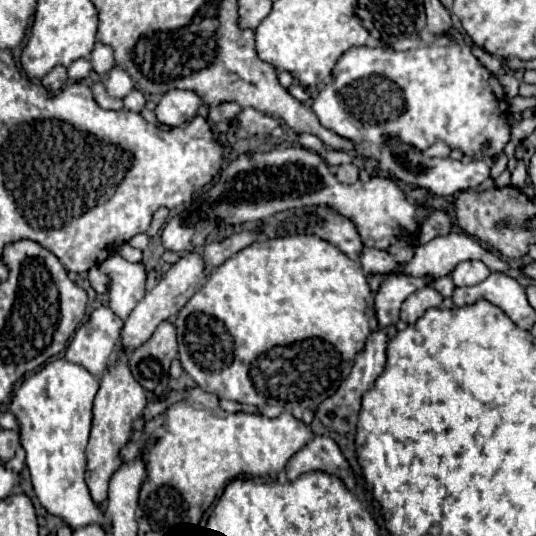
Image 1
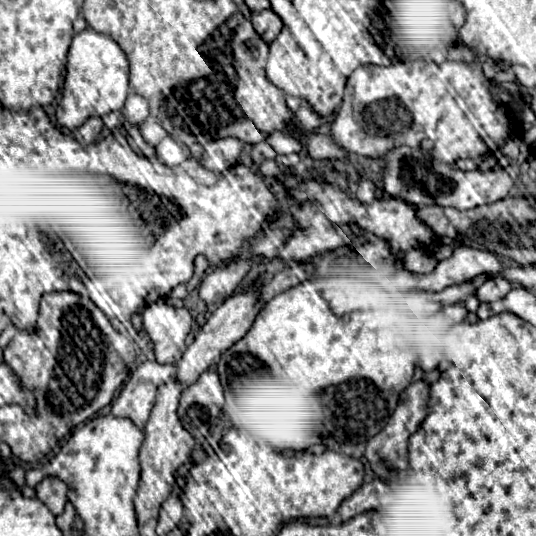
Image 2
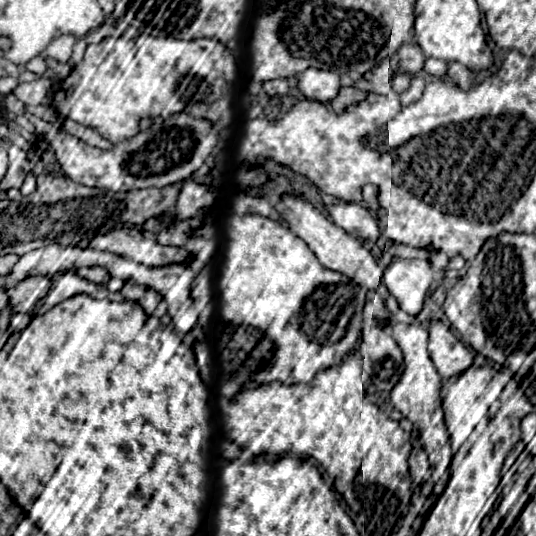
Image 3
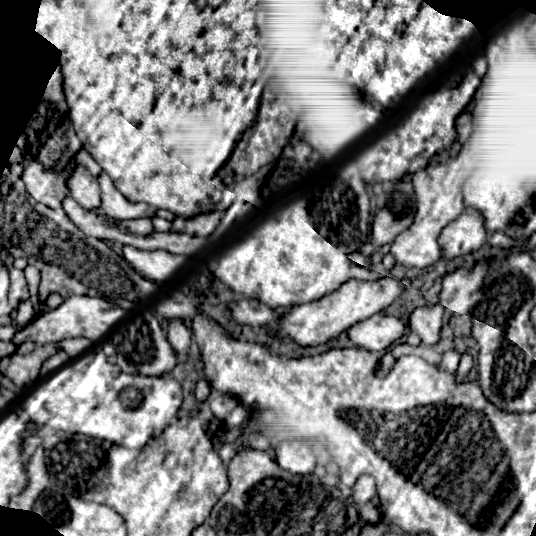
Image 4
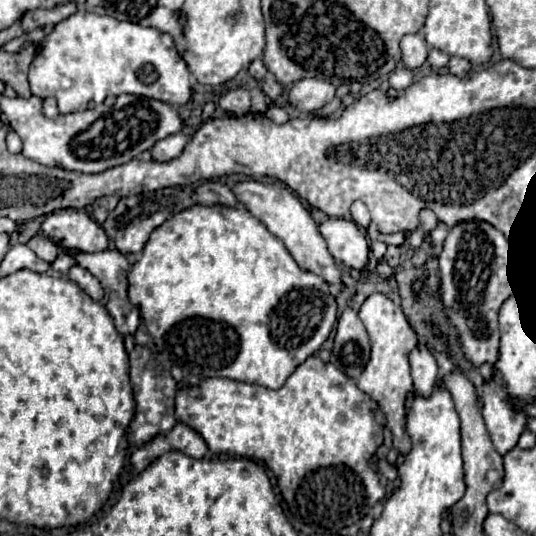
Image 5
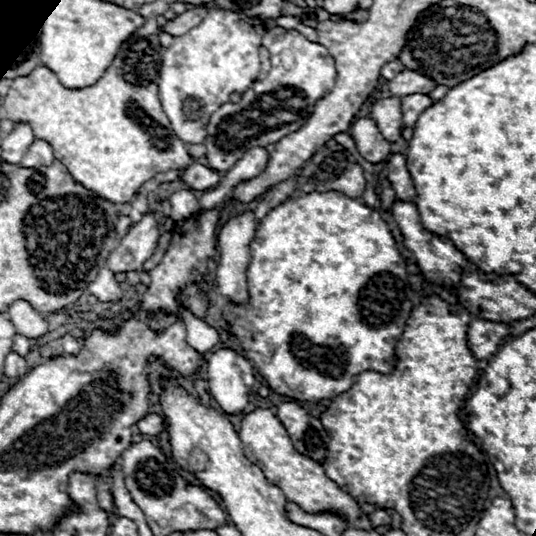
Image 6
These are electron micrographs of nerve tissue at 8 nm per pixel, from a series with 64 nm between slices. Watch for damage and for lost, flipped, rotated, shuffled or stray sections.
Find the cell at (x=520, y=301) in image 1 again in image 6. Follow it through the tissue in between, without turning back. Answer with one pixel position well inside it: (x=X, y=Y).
(x=414, y=104)

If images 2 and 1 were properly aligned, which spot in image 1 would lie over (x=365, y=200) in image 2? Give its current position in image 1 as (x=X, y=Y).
(x=345, y=179)

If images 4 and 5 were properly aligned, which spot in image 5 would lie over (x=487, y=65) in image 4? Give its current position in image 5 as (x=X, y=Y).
(x=379, y=515)

